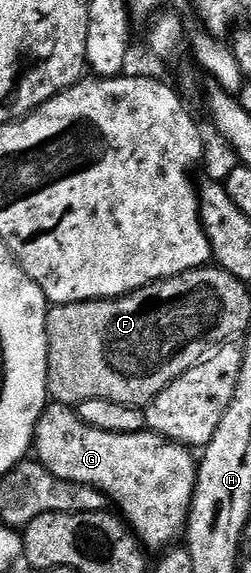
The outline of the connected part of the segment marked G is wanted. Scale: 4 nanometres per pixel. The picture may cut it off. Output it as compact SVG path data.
M53 403L41 416L34 441L35 459L44 464L50 474L103 492L113 505L116 503L120 507L118 512L124 523L148 550L167 549L177 543L175 540L179 536L181 539L185 535L198 485L198 460L192 457L192 452L191 447L168 440L151 430L134 434L110 434L106 430L98 430L81 420L79 411L58 403Z

